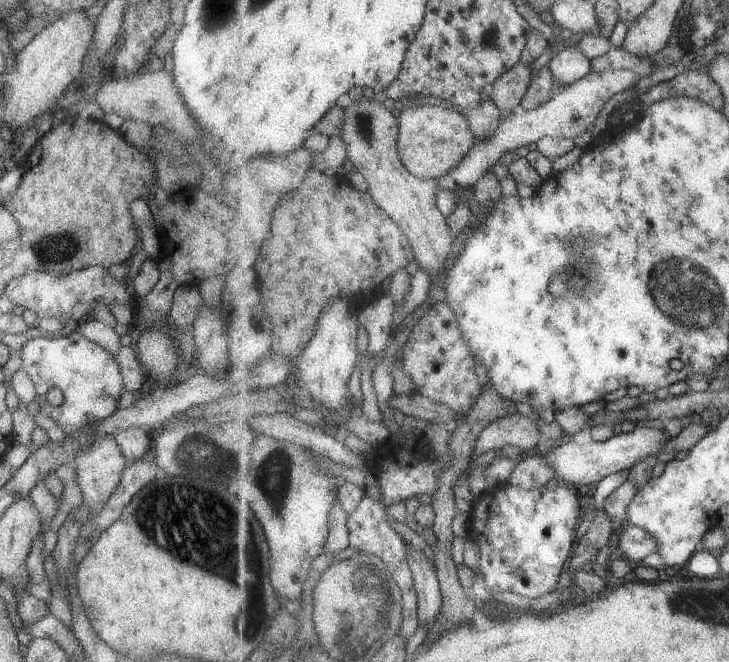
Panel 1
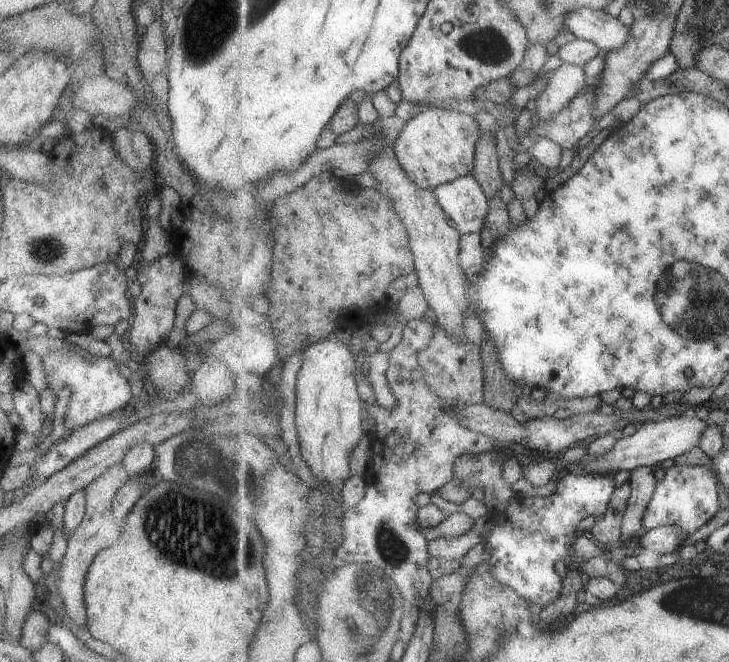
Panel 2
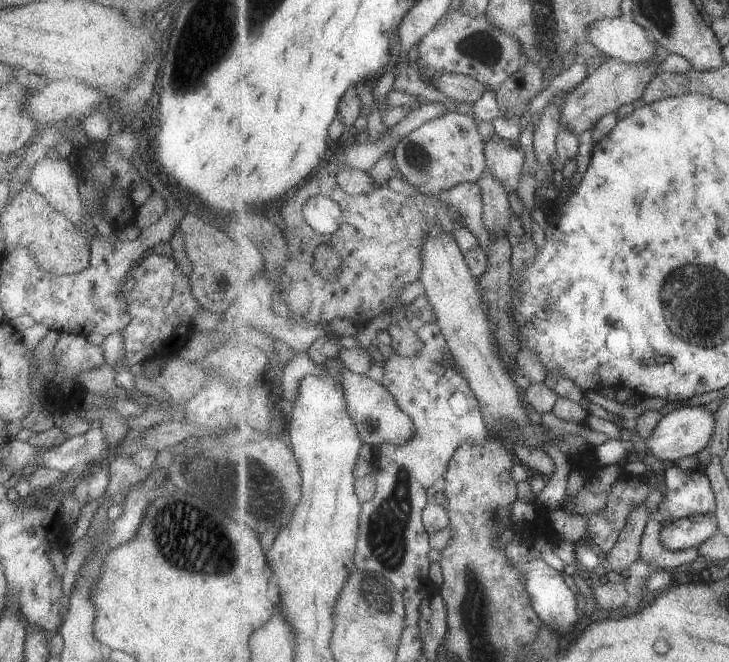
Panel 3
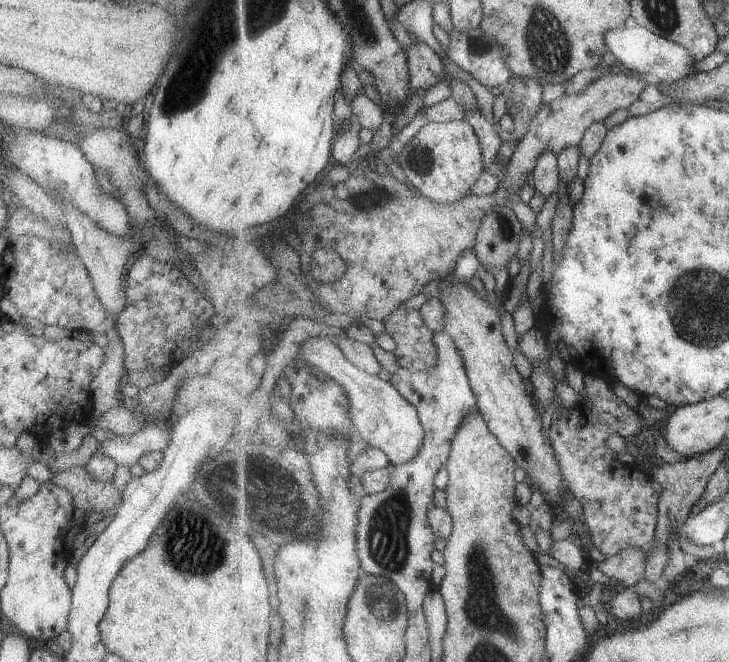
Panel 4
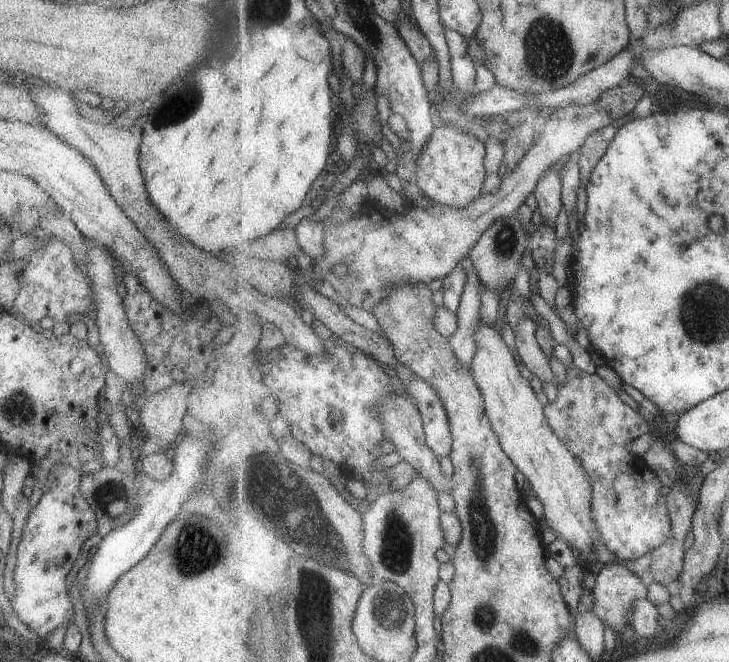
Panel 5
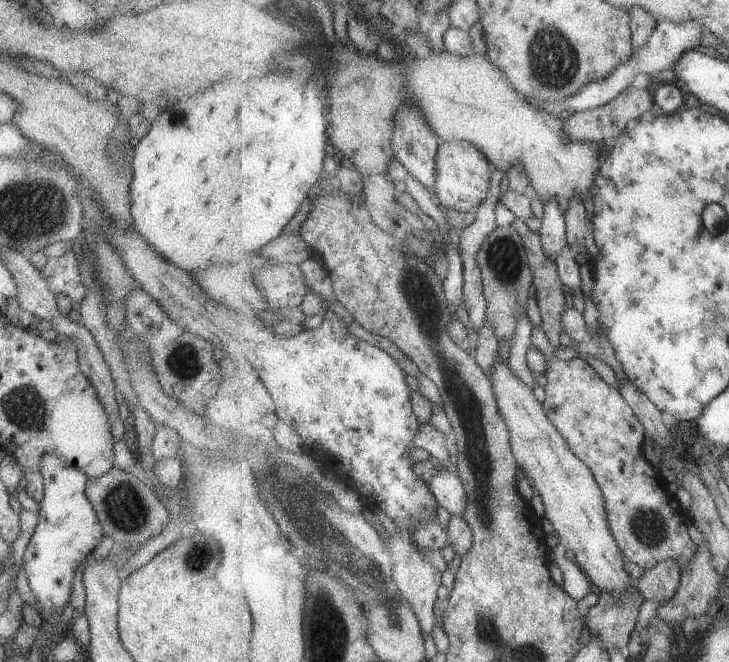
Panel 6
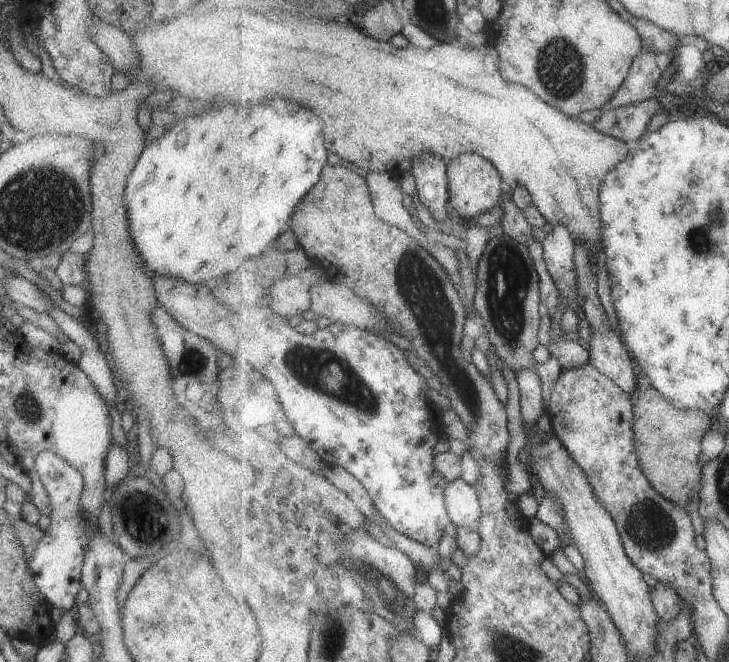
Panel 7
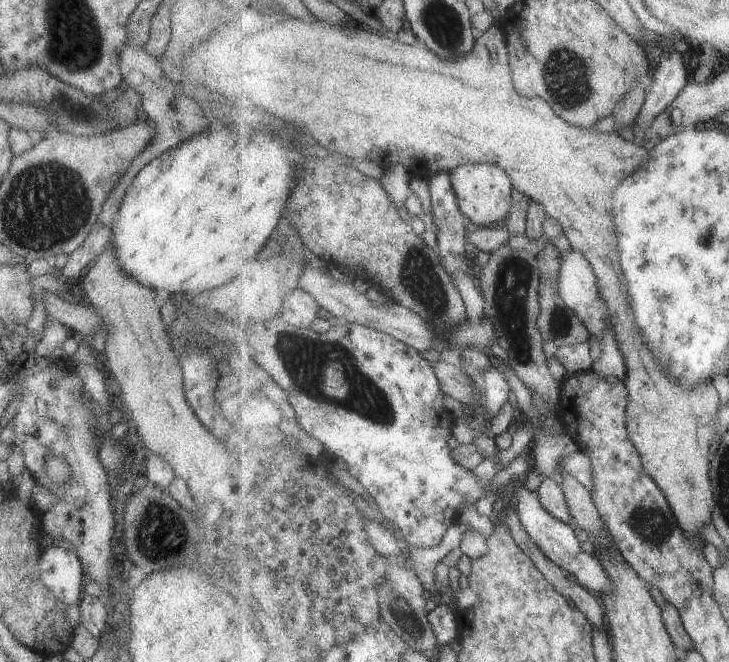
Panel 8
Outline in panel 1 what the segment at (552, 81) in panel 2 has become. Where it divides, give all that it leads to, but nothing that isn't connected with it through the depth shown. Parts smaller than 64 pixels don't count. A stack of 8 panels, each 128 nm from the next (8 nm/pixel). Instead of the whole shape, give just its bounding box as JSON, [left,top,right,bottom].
[547,44,591,91]

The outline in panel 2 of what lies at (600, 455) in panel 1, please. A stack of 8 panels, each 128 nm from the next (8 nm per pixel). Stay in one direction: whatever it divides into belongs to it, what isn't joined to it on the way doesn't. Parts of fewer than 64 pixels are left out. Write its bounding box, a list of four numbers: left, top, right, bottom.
[579,410,707,475]

